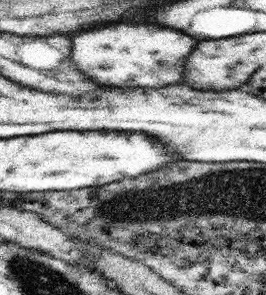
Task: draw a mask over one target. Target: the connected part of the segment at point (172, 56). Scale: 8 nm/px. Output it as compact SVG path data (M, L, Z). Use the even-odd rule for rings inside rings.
M112 24L110 28L106 26L100 30L76 34L72 38L72 62L80 72L96 80L100 86L162 88L182 80L184 62L194 46L194 38L174 28L170 30L158 24Z

